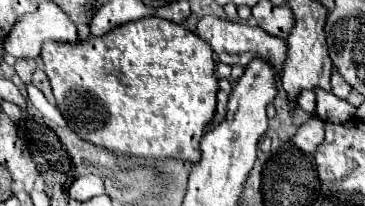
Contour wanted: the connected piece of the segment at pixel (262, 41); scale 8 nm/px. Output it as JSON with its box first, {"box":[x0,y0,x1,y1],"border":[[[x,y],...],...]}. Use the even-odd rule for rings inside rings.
{"box":[194,16,284,70],"border":[[[204,16],[198,20],[196,24],[196,30],[194,30],[202,40],[206,40],[214,54],[218,56],[220,62],[224,64],[240,64],[240,66],[246,66],[250,62],[250,58],[254,56],[260,56],[260,58],[268,58],[272,62],[272,66],[276,70],[280,70],[280,66],[284,64],[284,40],[280,38],[272,38],[270,34],[264,34],[258,26],[246,26],[246,24],[234,24],[234,22],[228,22],[228,20],[222,20],[222,18],[216,18],[216,16]]]}

